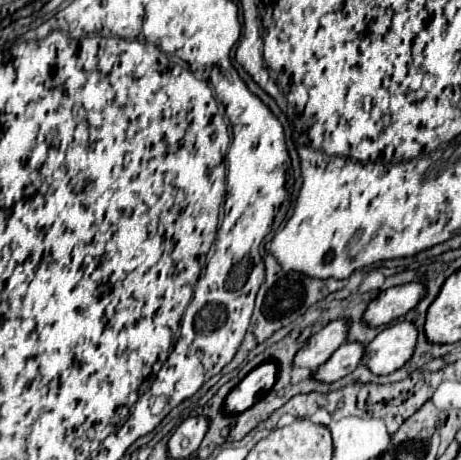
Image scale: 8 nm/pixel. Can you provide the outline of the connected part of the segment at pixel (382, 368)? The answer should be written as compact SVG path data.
M411 321L393 323L367 345L361 363L367 365L375 375L393 373L411 359L415 343L417 327Z

